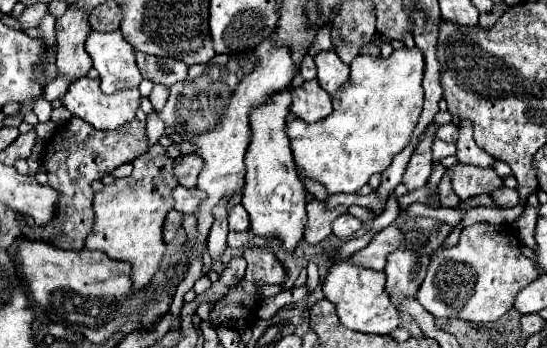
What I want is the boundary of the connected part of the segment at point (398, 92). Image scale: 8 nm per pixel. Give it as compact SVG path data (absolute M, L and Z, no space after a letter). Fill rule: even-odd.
M405 47L393 51L391 57L369 57L359 55L351 61L349 81L339 89L333 97L333 113L317 123L309 124L301 119L287 123L285 133L291 141L291 151L295 157L295 165L305 179L321 183L329 195L333 193L357 193L373 173L381 173L391 165L395 153L405 149L409 143L409 135L417 125L417 119L423 109L423 55L415 47L407 51Z

